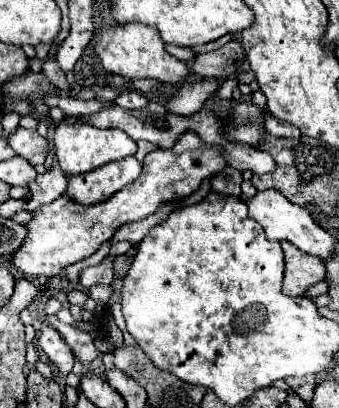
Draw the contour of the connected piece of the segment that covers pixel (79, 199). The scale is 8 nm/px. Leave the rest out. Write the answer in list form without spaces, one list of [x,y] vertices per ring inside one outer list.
[[[128,157],[122,161],[110,161],[110,165],[102,165],[102,169],[94,169],[90,173],[80,173],[80,175],[68,175],[64,173],[64,177],[68,179],[68,189],[66,195],[78,203],[78,205],[96,205],[102,203],[106,199],[110,199],[114,193],[118,193],[124,185],[132,183],[138,175],[142,173],[142,163],[136,161],[136,157]]]

